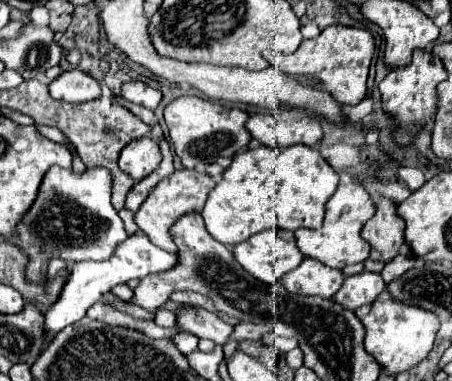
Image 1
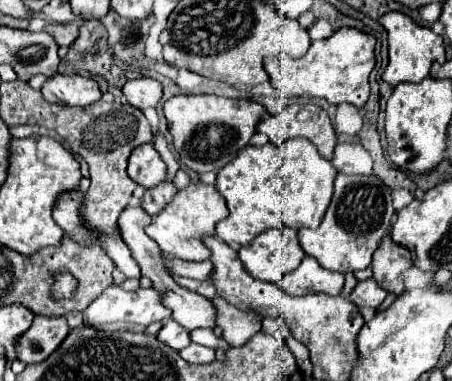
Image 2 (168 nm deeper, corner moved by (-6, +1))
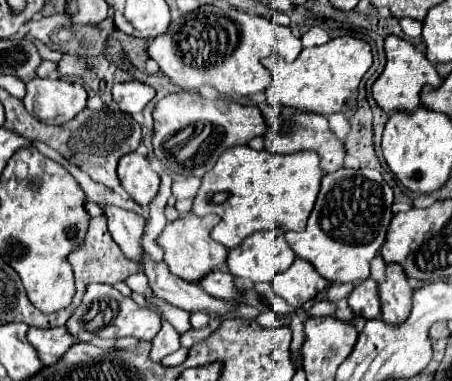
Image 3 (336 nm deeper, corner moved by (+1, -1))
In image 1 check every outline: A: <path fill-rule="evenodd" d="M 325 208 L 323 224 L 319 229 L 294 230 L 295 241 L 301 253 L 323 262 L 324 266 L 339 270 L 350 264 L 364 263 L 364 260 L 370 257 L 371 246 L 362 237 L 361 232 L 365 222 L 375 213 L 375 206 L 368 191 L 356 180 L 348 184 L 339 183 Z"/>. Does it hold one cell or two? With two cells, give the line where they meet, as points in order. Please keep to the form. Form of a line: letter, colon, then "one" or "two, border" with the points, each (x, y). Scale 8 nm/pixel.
A: one

